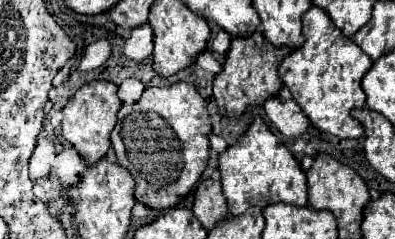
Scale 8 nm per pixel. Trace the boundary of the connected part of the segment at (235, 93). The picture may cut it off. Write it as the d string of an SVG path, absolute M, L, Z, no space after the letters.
M235 37L231 41L231 49L225 55L223 71L215 77L213 83L213 97L219 107L225 109L227 117L241 117L249 107L263 105L267 99L275 97L283 81L279 77L279 65L283 57L291 53L289 47L275 47L265 41L265 37Z

